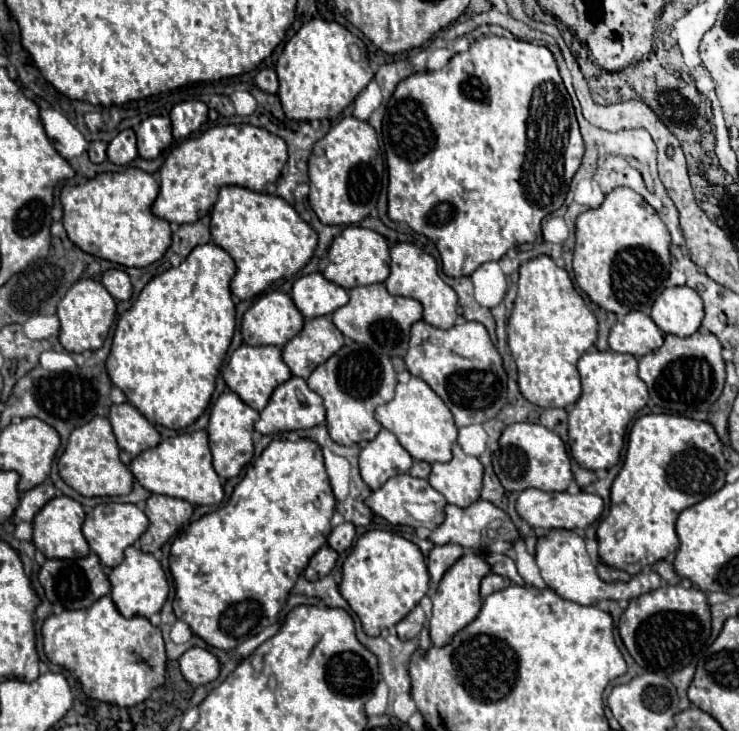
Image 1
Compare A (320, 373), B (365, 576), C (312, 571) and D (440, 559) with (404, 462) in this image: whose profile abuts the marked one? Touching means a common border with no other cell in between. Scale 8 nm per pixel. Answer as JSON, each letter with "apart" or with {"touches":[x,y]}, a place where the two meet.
{"A":{"touches":[372,438]},"B":"apart","C":"apart","D":"apart"}

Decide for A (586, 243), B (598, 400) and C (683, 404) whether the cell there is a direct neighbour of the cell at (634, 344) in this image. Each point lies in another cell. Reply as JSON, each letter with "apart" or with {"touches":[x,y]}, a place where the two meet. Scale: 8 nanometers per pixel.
{"A":{"touches":[633,311]},"B":{"touches":[624,353]},"C":{"touches":[653,349]}}

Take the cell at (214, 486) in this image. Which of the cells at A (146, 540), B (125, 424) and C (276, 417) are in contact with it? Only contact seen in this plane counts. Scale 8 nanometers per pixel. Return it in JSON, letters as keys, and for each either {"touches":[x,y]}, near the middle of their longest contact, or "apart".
{"A":{"touches":[174,497]},"B":{"touches":[144,450]},"C":"apart"}

